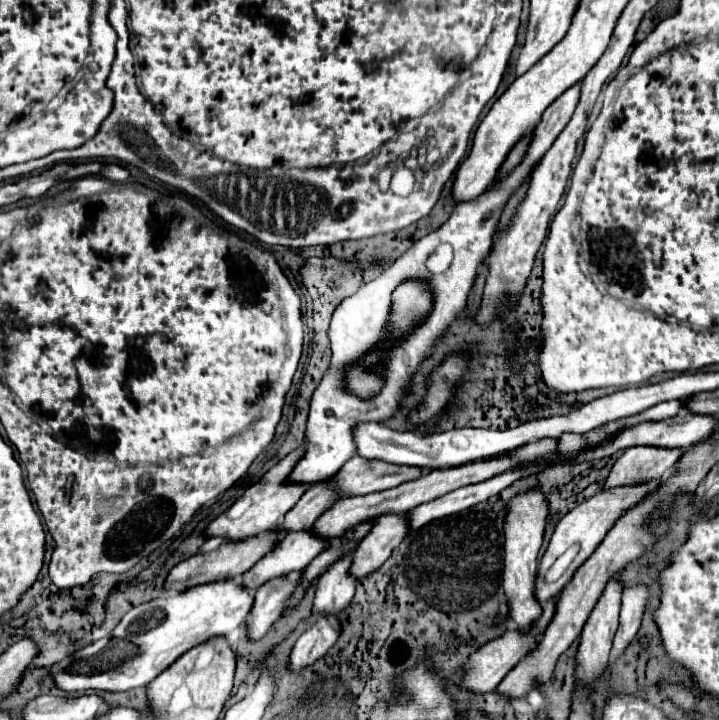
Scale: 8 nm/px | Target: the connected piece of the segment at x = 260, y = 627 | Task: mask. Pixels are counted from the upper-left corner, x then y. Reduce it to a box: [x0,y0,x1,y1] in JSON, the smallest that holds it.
[247,572,301,642]

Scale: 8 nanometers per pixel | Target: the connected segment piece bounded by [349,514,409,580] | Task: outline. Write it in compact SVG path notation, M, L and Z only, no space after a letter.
M381 516L373 530L363 538L359 548L355 550L349 574L353 574L353 578L359 580L381 568L385 560L391 556L391 552L403 542L407 532L409 524L405 522L405 516Z

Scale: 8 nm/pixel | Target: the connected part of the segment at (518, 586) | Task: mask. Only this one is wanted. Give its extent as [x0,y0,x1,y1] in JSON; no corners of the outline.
[503,488,549,632]

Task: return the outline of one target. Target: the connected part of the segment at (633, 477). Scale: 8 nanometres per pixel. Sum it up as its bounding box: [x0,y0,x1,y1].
[605,446,683,490]

